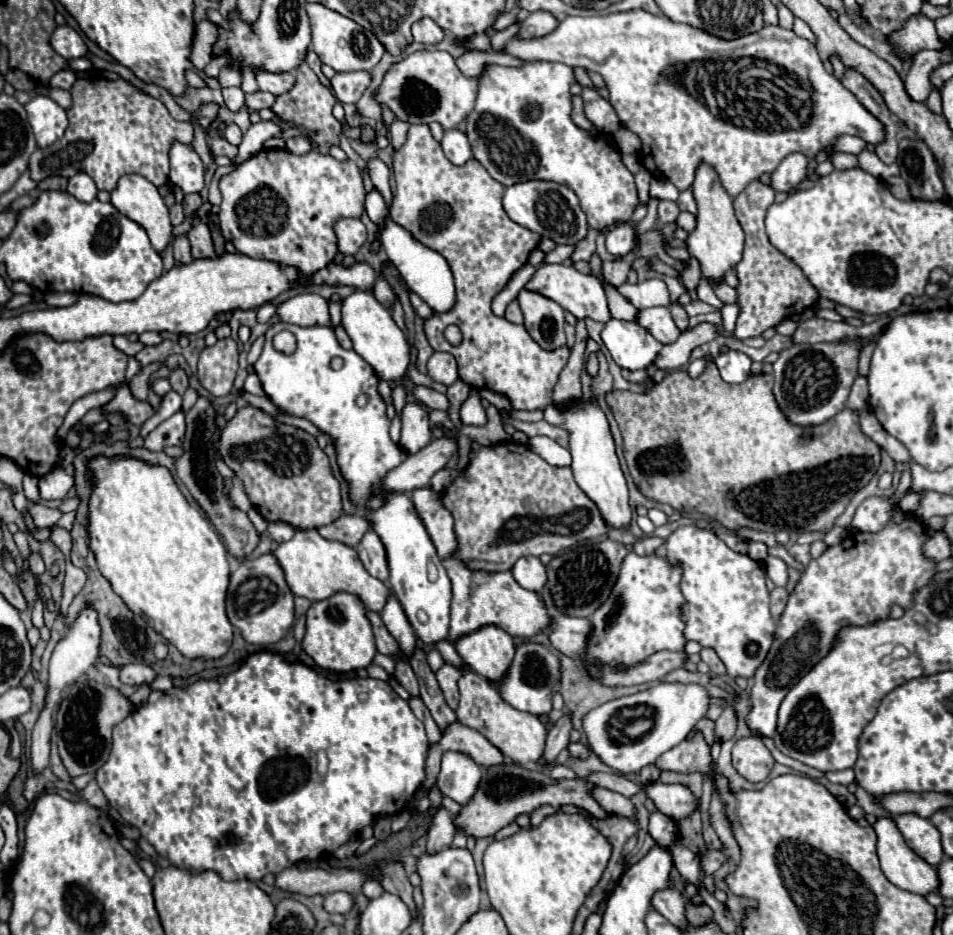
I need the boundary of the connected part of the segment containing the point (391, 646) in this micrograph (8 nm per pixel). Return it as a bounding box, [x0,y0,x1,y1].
[368,612,400,656]

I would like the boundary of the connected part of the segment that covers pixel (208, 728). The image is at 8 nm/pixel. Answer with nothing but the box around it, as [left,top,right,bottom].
[96,652,428,880]

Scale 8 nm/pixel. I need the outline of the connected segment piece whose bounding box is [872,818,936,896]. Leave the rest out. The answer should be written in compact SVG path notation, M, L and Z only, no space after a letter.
M878 818L874 822L874 832L876 832L876 854L878 854L878 860L880 860L880 868L884 872L884 876L896 884L898 888L902 890L908 890L908 892L914 892L914 894L928 894L928 892L934 892L936 890L936 868L930 866L928 862L920 860L920 856L916 856L908 844L904 842L894 818Z

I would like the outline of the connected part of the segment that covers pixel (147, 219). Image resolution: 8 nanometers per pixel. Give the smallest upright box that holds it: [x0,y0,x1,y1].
[112,174,172,252]

